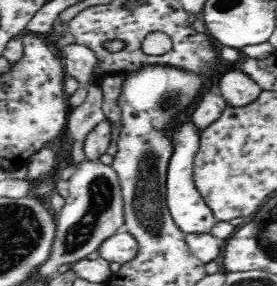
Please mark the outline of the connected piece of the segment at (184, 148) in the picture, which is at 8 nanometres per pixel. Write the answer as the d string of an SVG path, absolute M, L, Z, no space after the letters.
M191 117L182 118L178 124L174 124L168 130L168 141L172 145L172 154L169 156L165 198L171 217L177 227L184 231L184 234L211 234L212 228L217 220L204 202L201 194L194 185L194 157L198 153L201 138L201 128L196 125Z

